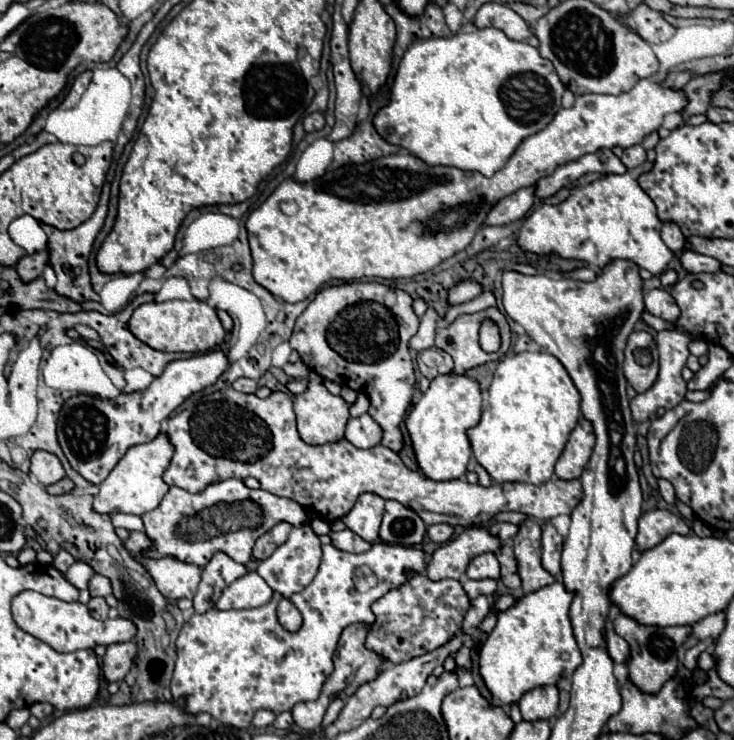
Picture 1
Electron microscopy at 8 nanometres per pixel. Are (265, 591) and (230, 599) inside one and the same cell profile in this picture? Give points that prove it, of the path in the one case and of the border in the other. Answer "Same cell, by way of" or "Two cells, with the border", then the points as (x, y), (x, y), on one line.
Same cell, by way of (247, 588)

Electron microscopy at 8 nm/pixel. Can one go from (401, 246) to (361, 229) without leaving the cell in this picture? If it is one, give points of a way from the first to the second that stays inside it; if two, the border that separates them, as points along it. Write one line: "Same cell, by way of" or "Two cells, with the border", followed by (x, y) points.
Same cell, by way of (394, 252), (382, 237)

